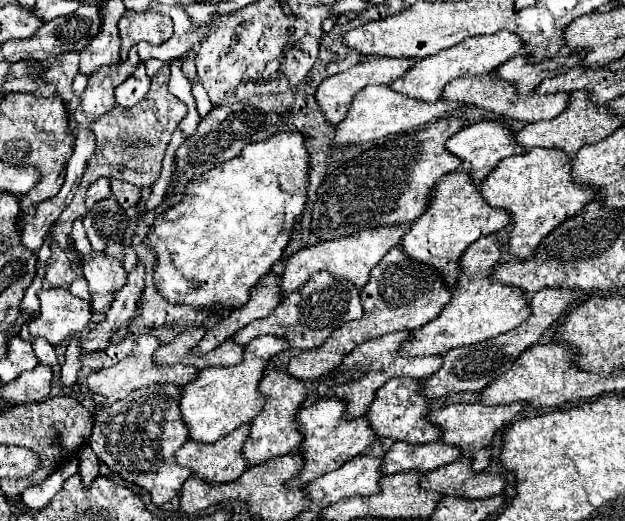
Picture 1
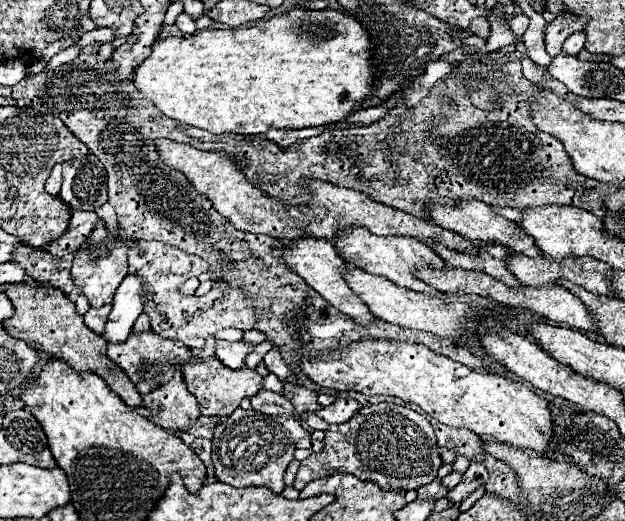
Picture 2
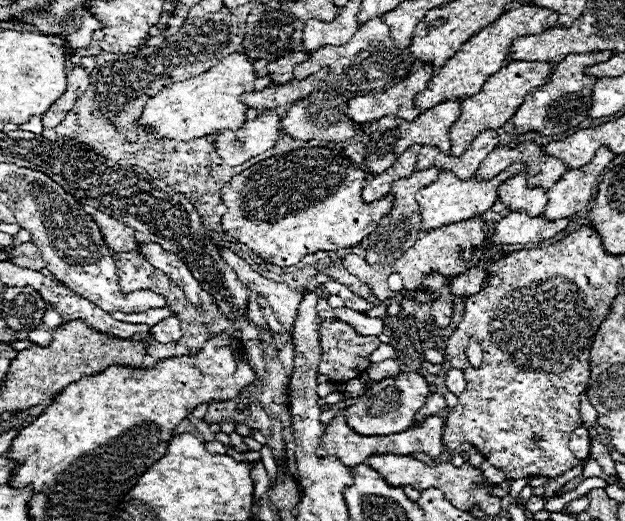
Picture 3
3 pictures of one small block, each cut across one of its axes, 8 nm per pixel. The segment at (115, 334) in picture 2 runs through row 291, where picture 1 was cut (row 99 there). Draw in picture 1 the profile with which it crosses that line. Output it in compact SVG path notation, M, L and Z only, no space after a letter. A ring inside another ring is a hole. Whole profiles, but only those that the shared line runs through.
M140 62L136 66L136 72L116 88L116 102L124 108L130 108L146 96L148 88L150 88L150 76L146 74L146 66Z

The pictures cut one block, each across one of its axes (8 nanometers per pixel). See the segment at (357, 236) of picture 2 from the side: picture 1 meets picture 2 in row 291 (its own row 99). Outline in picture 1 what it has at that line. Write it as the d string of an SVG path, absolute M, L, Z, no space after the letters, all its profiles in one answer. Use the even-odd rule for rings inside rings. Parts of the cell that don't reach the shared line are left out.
M500 30L496 34L490 36L474 36L468 38L448 50L440 50L438 54L426 56L418 62L414 62L412 68L408 68L408 72L400 78L396 78L390 88L404 94L404 96L412 96L416 100L424 100L424 102L436 102L444 90L444 86L460 76L482 76L482 74L490 74L492 70L496 70L500 64L504 64L506 60L524 54L524 44L520 40L520 36L516 36L514 32L508 30Z

